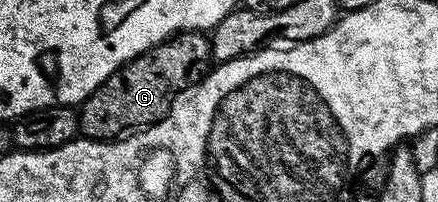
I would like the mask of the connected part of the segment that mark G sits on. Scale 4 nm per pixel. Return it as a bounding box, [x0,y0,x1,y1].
[79,31,212,141]

